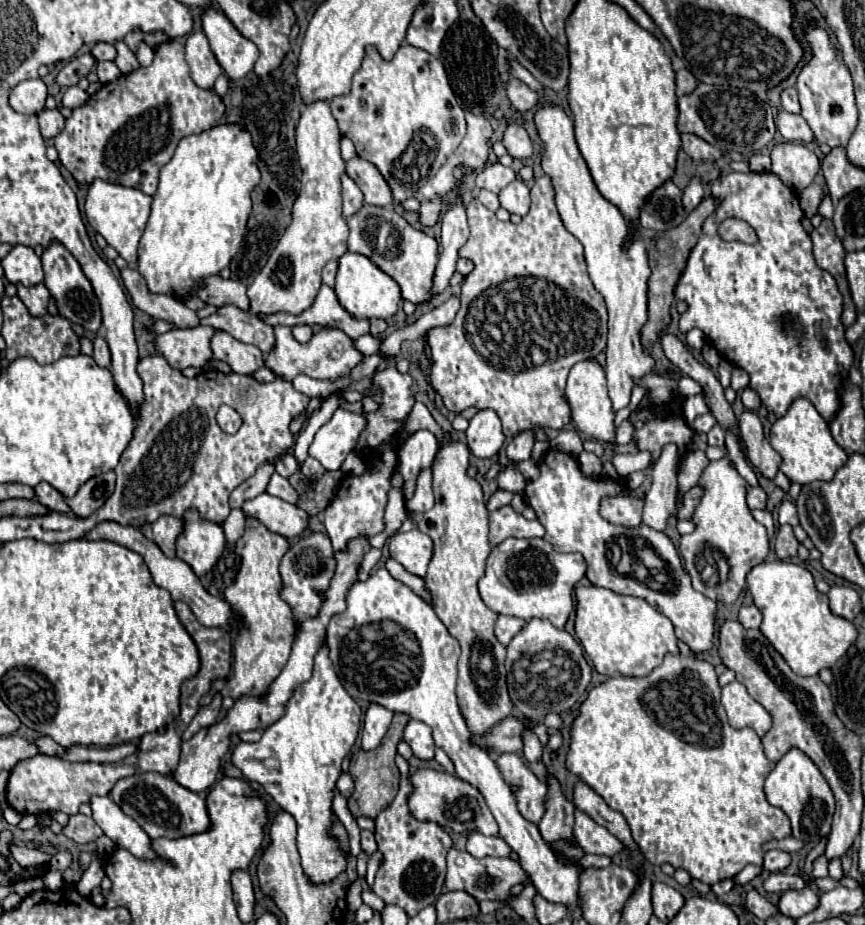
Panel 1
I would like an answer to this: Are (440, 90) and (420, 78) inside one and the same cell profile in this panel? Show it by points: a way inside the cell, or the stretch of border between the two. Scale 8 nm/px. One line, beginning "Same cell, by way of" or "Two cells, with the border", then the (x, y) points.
Same cell, by way of (438, 89)

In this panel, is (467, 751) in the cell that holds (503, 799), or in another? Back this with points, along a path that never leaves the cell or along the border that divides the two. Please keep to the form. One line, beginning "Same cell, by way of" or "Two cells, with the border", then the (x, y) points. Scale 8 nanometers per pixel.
Same cell, by way of (482, 763)

